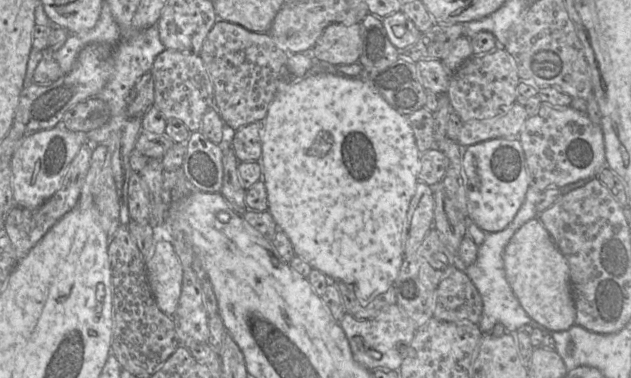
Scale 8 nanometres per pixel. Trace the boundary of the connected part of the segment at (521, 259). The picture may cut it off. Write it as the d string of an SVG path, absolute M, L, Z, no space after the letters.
M538 219L523 224L504 249L506 279L531 319L551 331L563 331L575 324L576 308L568 262Z

